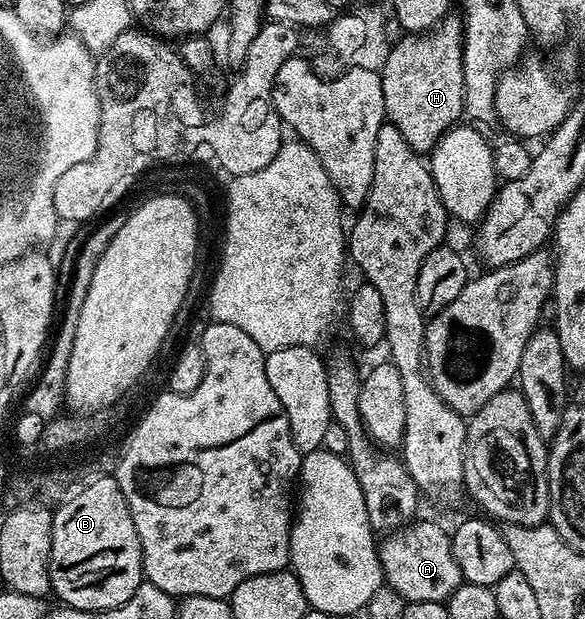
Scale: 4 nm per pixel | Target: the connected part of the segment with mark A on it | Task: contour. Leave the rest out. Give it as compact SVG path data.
M421 521L413 522L411 525L399 530L394 531L383 536L382 542L379 544L380 549L380 564L384 570L385 584L390 588L393 587L398 594L401 595L401 600L413 603L414 601L434 601L435 603L444 603L454 593L454 589L458 589L462 582L461 573L458 565L458 561L455 560L454 553L452 552L452 540L449 532L443 531L436 523L420 523Z

